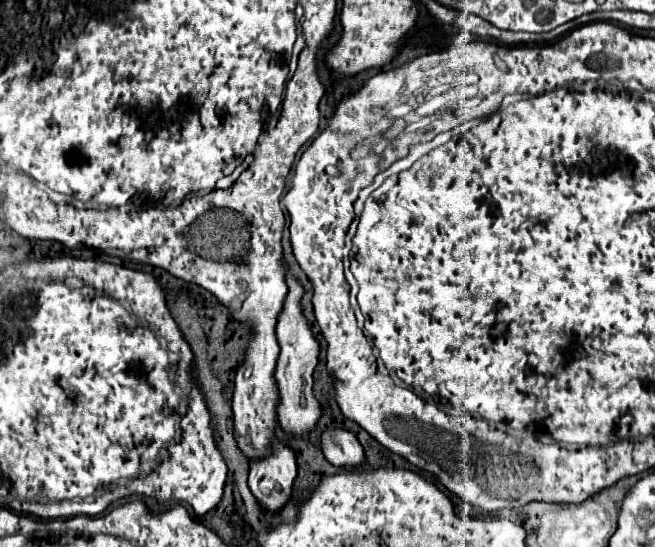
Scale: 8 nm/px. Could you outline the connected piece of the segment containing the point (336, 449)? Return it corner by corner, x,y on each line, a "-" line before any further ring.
326,428
320,436
324,458
334,466
358,466
364,460
364,450
356,436
344,428

